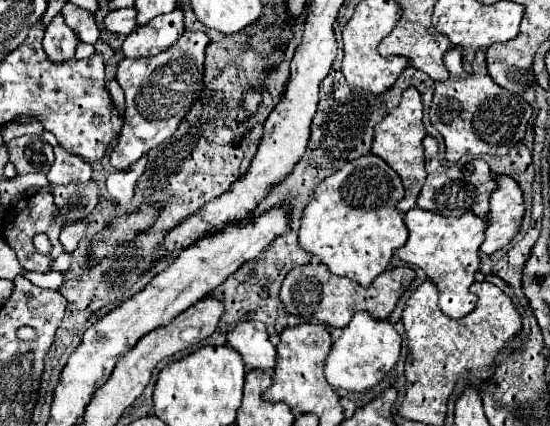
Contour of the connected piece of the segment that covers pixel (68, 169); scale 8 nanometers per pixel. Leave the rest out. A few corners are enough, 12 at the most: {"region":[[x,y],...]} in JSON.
{"region":[[55,147],[47,179],[61,185],[87,183],[91,165]]}

